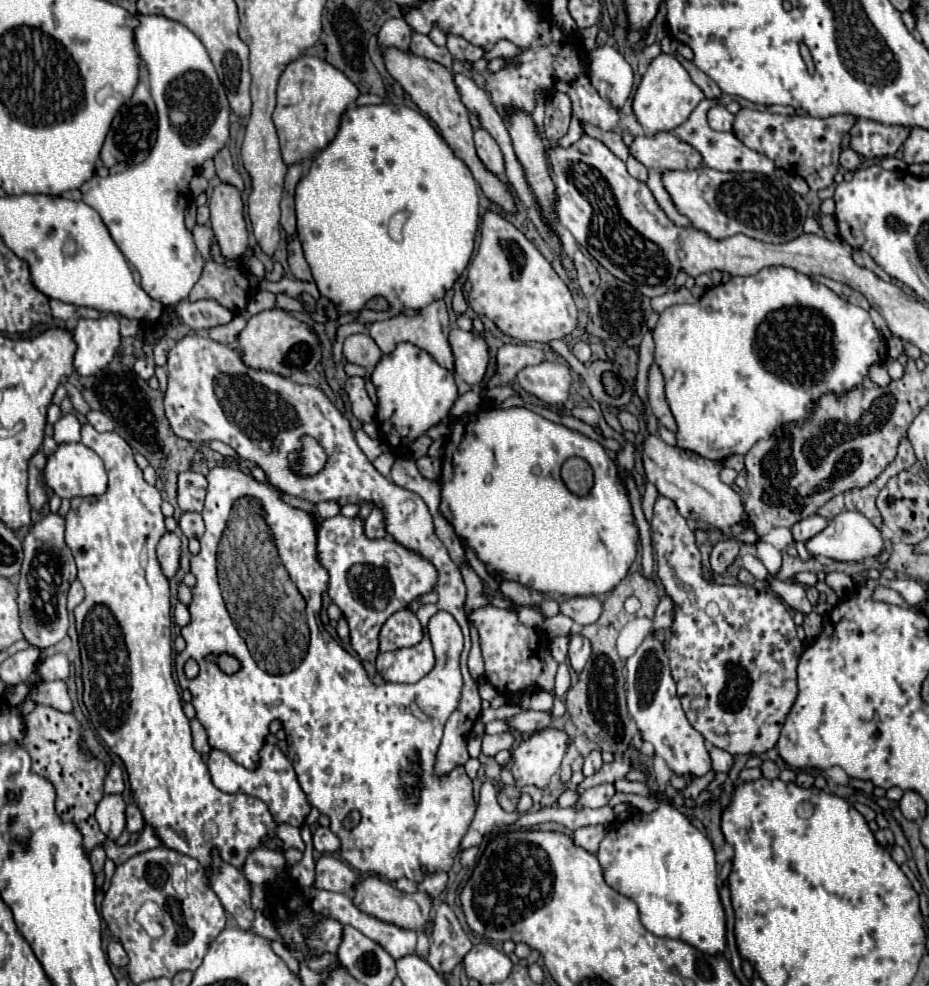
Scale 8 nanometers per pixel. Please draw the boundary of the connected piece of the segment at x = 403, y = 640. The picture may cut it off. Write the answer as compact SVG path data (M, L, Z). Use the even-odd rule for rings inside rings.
M408 608L394 612L380 630L380 652L416 646L422 640L422 626Z

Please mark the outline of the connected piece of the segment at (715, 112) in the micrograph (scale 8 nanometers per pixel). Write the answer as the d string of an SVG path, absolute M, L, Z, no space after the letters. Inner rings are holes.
M714 106L708 110L708 124L712 130L732 130L734 114L730 114L726 106Z

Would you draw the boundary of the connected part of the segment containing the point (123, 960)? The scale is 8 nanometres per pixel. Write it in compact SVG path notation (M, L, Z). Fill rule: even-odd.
M110 942L106 952L108 952L108 960L110 960L112 966L124 968L128 964L128 954L126 954L126 950L124 950L124 946L120 942Z

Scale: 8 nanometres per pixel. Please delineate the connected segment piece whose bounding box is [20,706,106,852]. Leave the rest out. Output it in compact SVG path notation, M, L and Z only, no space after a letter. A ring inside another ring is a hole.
M36 706L26 718L26 736L20 742L30 758L32 770L48 778L56 788L56 812L62 822L74 822L84 836L84 848L90 852L94 846L102 844L106 836L102 834L94 810L104 796L106 768L94 756L82 750L82 730L72 714L64 714L52 706Z

